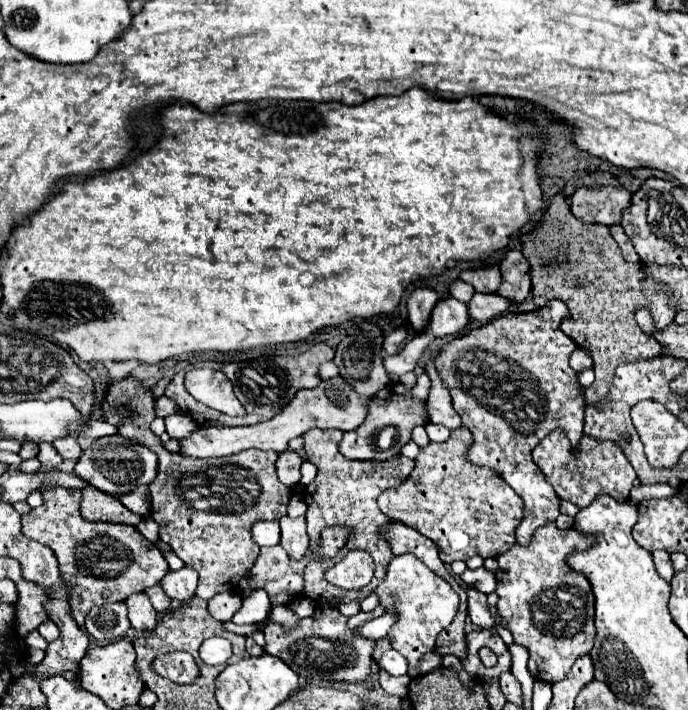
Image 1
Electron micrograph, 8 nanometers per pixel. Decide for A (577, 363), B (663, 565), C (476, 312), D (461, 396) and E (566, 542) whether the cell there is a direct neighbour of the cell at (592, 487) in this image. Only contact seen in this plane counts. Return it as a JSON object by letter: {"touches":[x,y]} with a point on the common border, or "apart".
{"A":"apart","B":"apart","C":"apart","D":{"touches":[539,466]},"E":"apart"}

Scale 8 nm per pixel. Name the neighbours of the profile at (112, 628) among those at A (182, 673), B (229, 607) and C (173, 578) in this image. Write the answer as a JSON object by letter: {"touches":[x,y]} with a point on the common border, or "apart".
{"A":"apart","B":"apart","C":"apart"}

